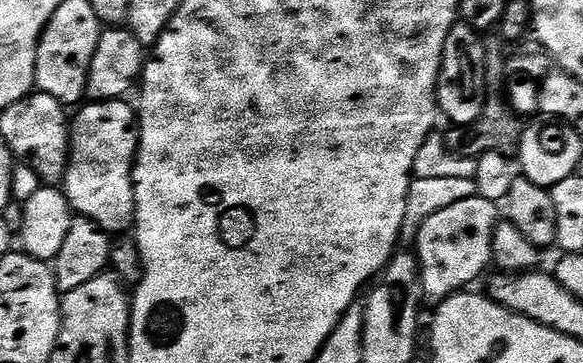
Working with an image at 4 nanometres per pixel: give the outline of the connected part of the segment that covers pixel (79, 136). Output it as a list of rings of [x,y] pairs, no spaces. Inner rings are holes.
[[[127,99],[91,101],[78,110],[80,113],[76,117],[74,114],[70,122],[71,158],[61,186],[67,202],[78,216],[89,218],[112,235],[123,233],[126,229],[128,232],[135,224],[135,184],[131,172],[135,170],[135,155],[139,152],[139,118],[136,106],[129,102]]]

